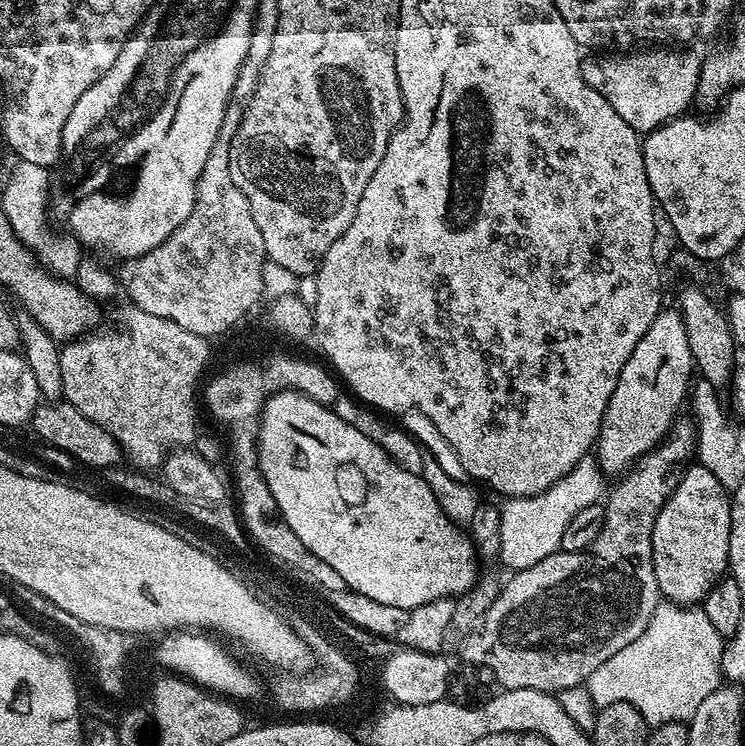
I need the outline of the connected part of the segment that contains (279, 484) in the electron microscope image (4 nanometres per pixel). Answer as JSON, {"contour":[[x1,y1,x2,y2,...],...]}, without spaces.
{"contour":[[281,390,273,393,265,400,263,413,259,417,258,451,260,469,266,478,266,484,270,486,270,494,274,494,274,502,276,509,280,512,281,520,285,520,290,526,290,530,294,530,294,534,298,534,302,546,306,546,314,554,318,554,318,558,322,558,322,562,326,562,326,566,334,566,334,570,338,570,338,574,342,574,345,585,349,589,360,592,375,602,411,610,426,602,460,597,475,586,478,577,478,569,476,570,478,555,469,533,459,523,449,519,444,512,444,507,438,502,434,490,430,490,430,486,421,475,394,463,386,454,386,450,382,450,382,446,378,446,373,440,366,438,366,434,362,434,362,430,354,430,354,426,350,426,350,422,342,422,342,418,338,418,338,414,334,414,331,408,314,402,302,392]]}

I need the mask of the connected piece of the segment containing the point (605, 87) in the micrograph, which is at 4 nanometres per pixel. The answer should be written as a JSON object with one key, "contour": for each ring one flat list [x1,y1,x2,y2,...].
{"contour":[[656,46,651,50,653,52,634,52,638,50,632,50,629,56,616,56,620,54,592,54,589,58,581,59,580,65,582,66,582,78,594,88,598,90,598,94,602,94,602,98,606,98,606,102,610,102,610,106,614,106,614,110,622,118,626,118,626,122,632,127,638,134,647,134,652,132,655,128,660,128,662,125,667,124,670,120,675,120,676,117,685,115,693,107,696,91,698,90,698,78,700,77,700,69,702,67,701,57,695,56,692,52,680,52,684,50,677,50,672,46]]}

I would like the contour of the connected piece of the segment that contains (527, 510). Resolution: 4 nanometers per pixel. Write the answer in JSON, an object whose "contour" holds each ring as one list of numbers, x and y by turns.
{"contour":[[595,459,580,460,554,486,533,496,514,496,503,501,501,512,501,548,499,562,508,570,519,570,542,562,550,554,560,551,562,534,570,526,574,514,582,514,586,506,597,503,605,495,606,477]]}

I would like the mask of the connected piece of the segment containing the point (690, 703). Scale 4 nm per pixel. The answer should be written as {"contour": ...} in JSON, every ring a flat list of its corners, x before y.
{"contour":[[661,602,656,605,646,630,642,630,642,634,638,634,638,638,634,638,630,646,622,646,618,654,606,658,606,662,602,662,602,666,598,666,594,674,590,674,586,687,597,709,614,702,628,702,630,706,634,706,634,710,638,710,638,714,642,714,642,718,650,726,670,722,682,724,691,720,694,710,702,706,702,701,713,690,721,687,720,655,725,647,725,641,718,630,714,630,710,618,706,618,703,607]]}

